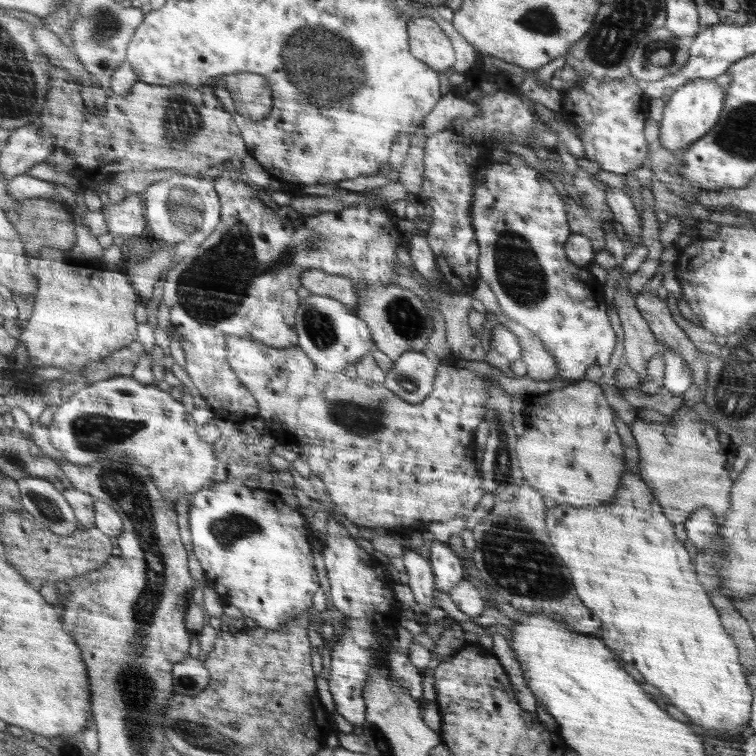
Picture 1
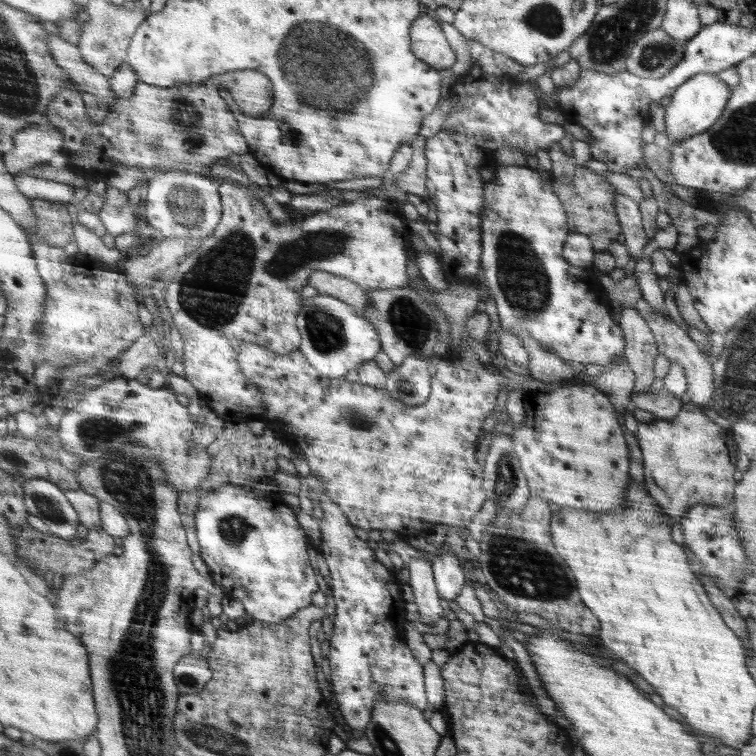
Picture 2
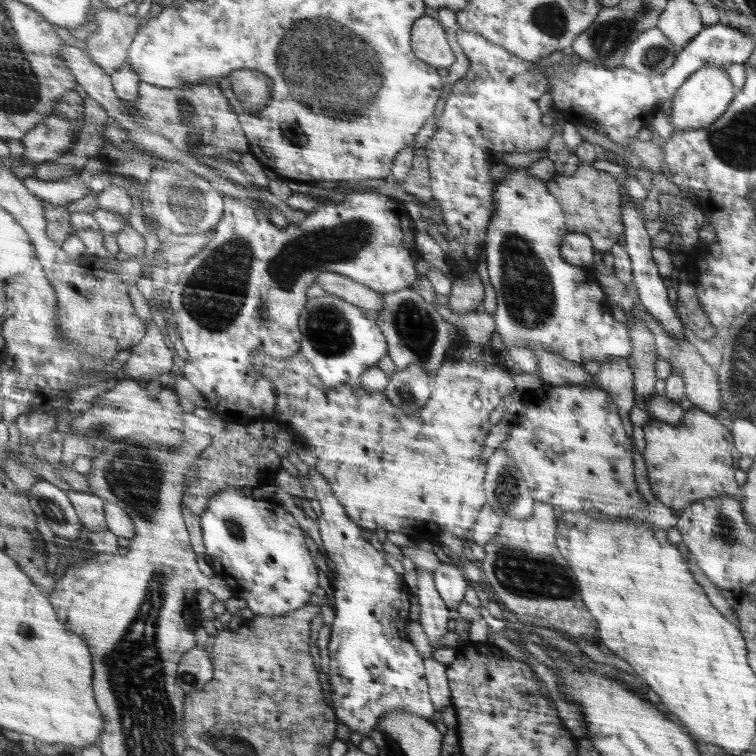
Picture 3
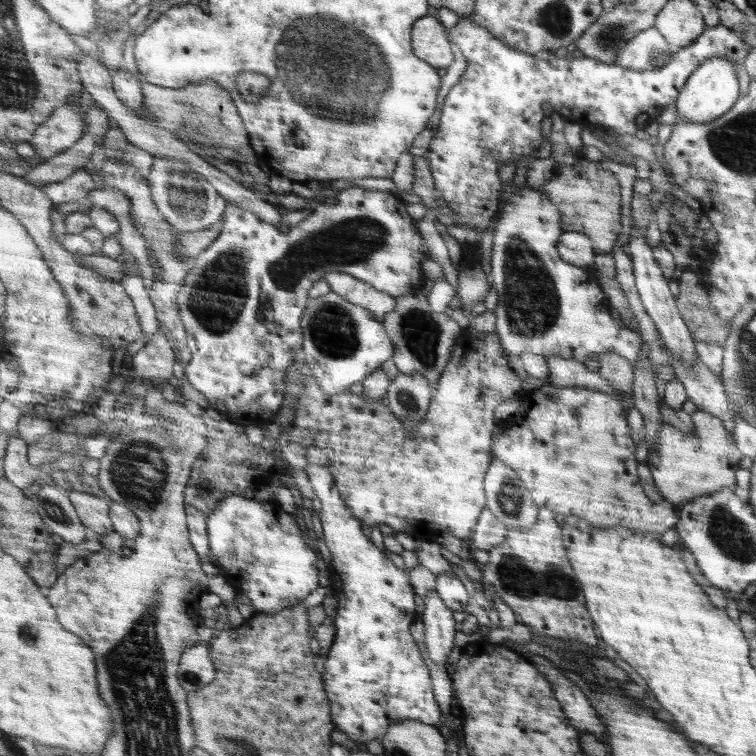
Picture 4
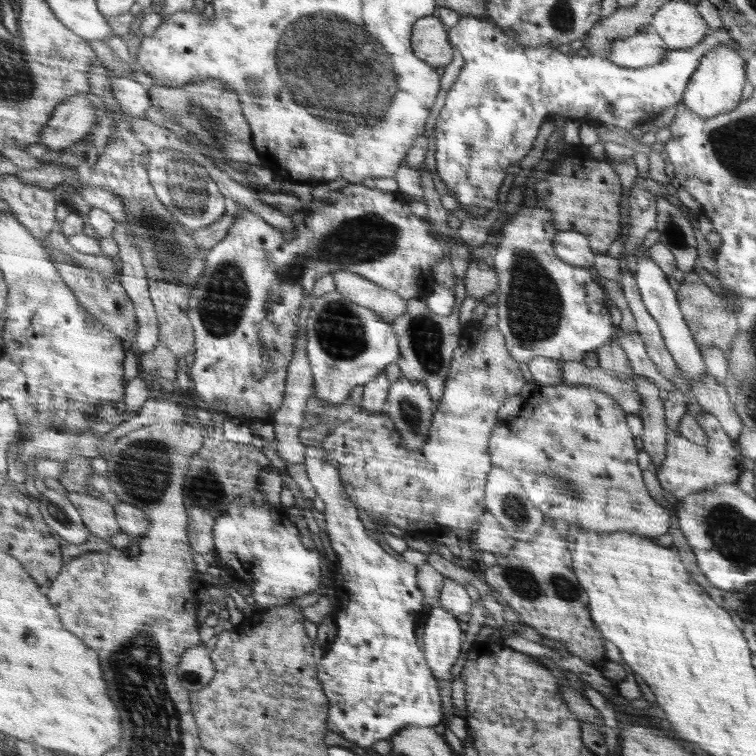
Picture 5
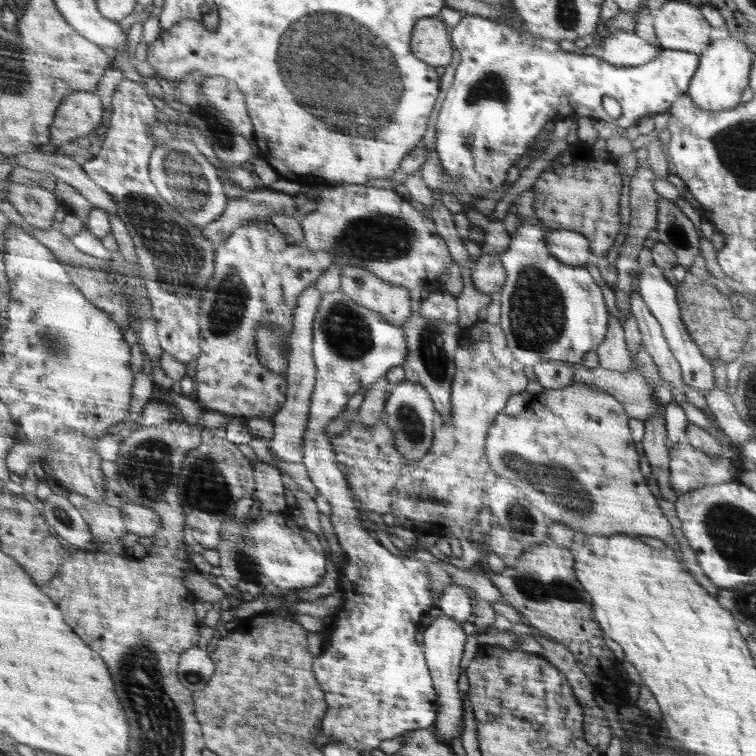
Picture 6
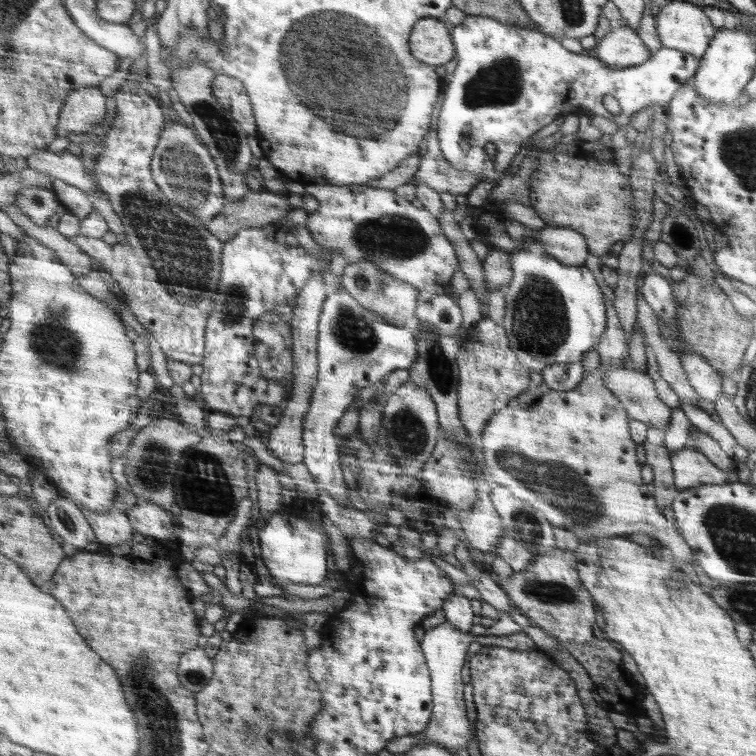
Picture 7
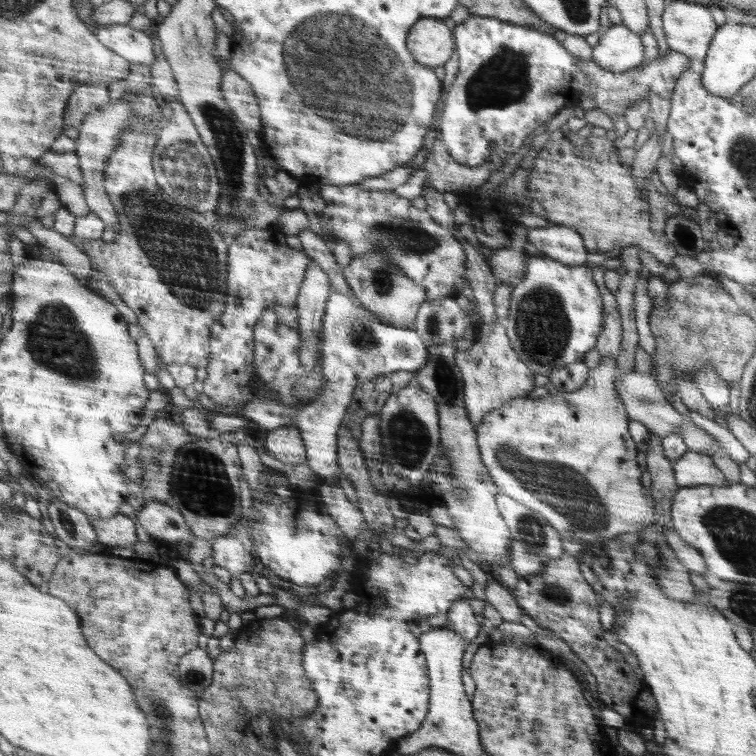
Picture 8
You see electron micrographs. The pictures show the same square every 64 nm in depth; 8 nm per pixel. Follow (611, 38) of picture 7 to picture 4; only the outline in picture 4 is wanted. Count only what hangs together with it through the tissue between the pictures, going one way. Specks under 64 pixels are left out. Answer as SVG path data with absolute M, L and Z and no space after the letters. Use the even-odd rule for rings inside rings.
M655 27L648 28L628 40L618 52L615 64L623 68L642 71L661 68L671 60L675 48L668 42Z

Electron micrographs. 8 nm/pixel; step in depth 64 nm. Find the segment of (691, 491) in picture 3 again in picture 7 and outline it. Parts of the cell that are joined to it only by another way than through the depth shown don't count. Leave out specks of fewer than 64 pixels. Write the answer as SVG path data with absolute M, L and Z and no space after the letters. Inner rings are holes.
M684 447L671 453L671 465L675 473L676 488L681 491L707 484L722 484L730 474L712 464L708 457L692 447Z

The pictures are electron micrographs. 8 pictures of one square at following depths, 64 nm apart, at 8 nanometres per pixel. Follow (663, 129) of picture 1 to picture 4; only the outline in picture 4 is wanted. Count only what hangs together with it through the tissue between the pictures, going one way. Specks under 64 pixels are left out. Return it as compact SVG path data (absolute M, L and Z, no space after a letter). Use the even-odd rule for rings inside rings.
M724 56L723 58L708 59L700 68L692 74L685 84L685 88L676 100L676 108L680 119L707 123L719 116L726 115L735 107L736 102L741 98L738 76L734 69L736 61Z

